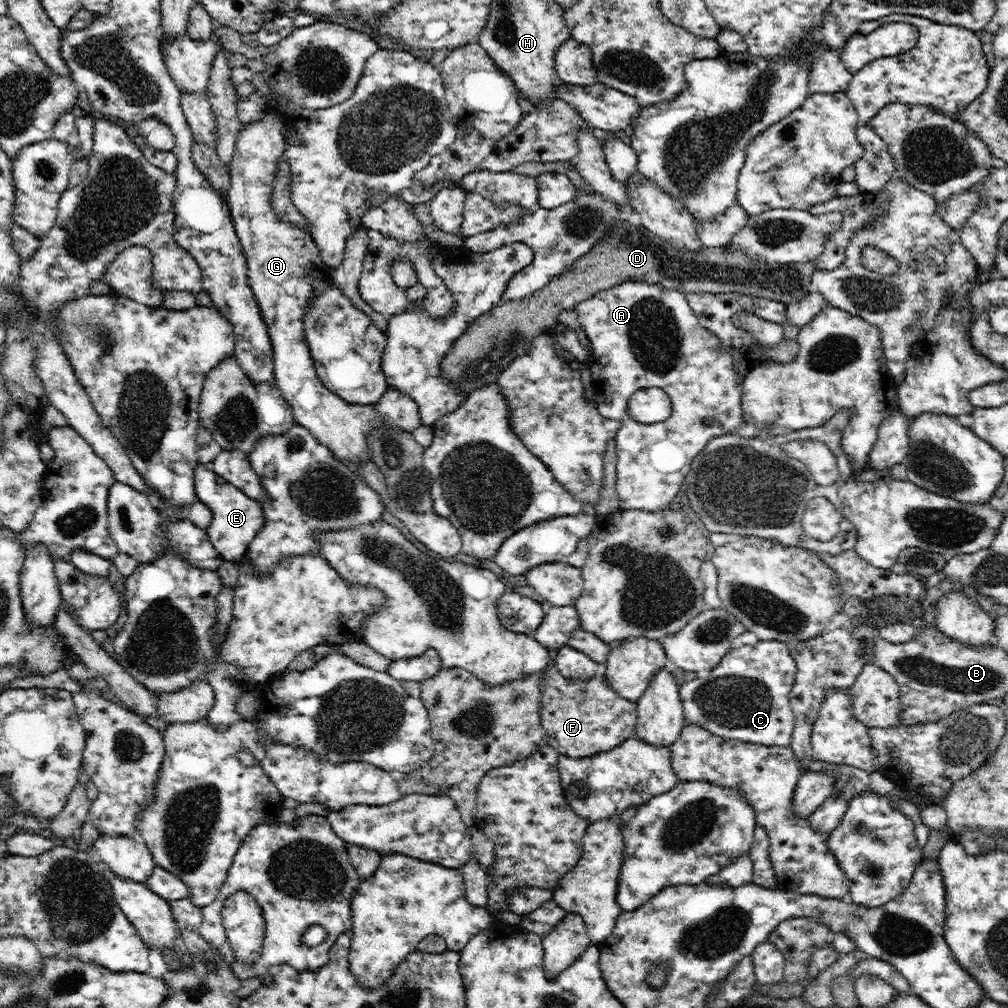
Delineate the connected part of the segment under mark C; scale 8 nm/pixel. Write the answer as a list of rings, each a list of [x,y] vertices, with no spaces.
[[[760,639],[754,645],[732,649],[705,679],[696,677],[679,686],[685,725],[697,725],[722,739],[766,747],[789,746],[795,728],[790,690],[796,672],[796,661],[784,642]]]

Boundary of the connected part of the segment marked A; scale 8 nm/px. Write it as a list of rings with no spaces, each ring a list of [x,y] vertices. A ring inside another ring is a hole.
[[[626,281],[622,284],[617,284],[612,288],[607,288],[598,294],[594,294],[591,298],[579,303],[576,307],[578,321],[584,329],[584,333],[588,335],[590,341],[590,353],[587,358],[590,364],[590,372],[592,373],[592,386],[595,394],[594,405],[599,410],[599,413],[606,419],[616,419],[622,423],[620,430],[615,436],[615,448],[617,450],[617,465],[616,465],[616,492],[619,498],[620,509],[639,509],[646,512],[664,511],[670,507],[670,502],[674,500],[678,491],[685,484],[685,476],[690,472],[694,457],[712,440],[715,436],[720,436],[726,433],[739,430],[740,424],[743,422],[742,416],[742,382],[745,376],[737,376],[732,355],[722,349],[720,339],[704,328],[699,323],[698,317],[695,315],[692,308],[688,305],[688,300],[682,291],[676,289],[667,289],[662,285],[650,284],[646,281]],[[650,387],[658,387],[667,392],[672,403],[671,415],[662,422],[655,422],[652,425],[642,424],[632,420],[627,415],[627,408],[630,397],[640,389]]]

